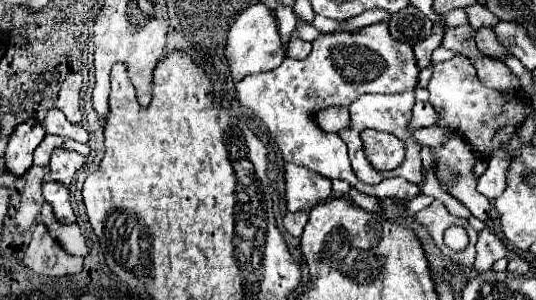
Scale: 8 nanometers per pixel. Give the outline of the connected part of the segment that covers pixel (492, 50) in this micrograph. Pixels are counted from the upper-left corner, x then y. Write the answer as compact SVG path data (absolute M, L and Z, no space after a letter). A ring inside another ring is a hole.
M480 27L480 29L476 29L476 35L474 35L474 39L476 39L476 45L478 45L478 49L482 51L482 53L486 53L488 57L502 57L502 55L508 55L508 51L500 45L500 43L496 43L498 39L494 37L494 31L488 27Z

